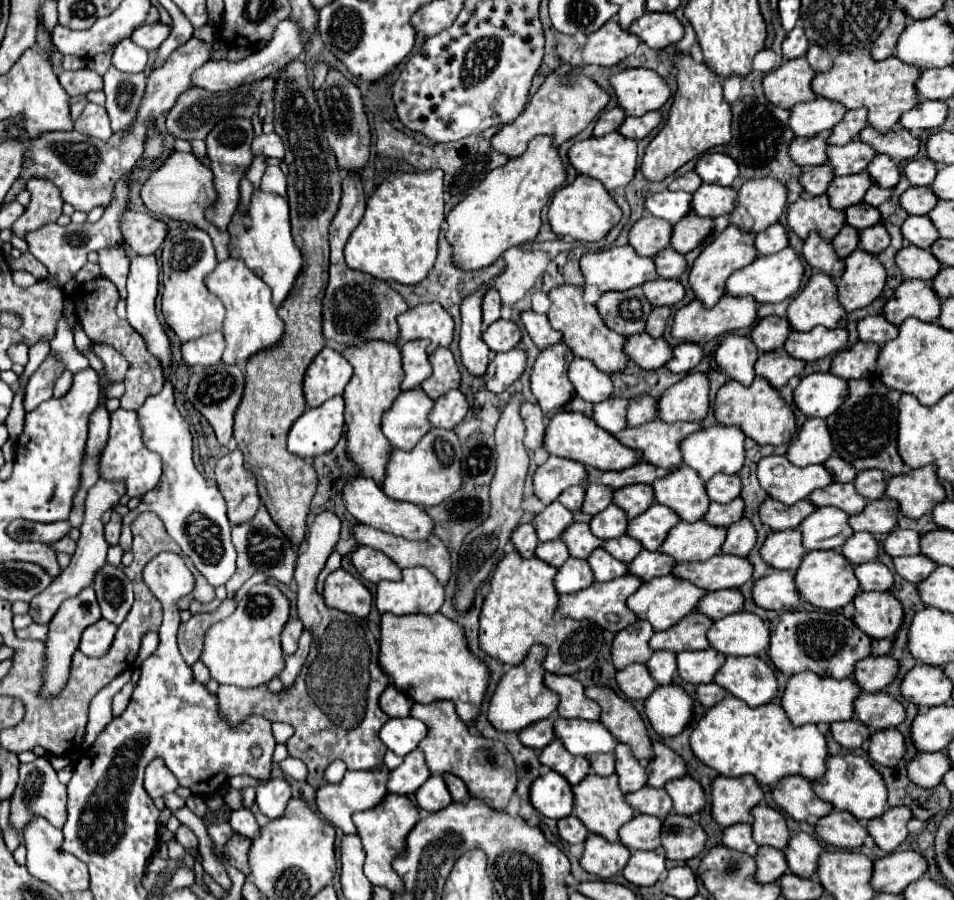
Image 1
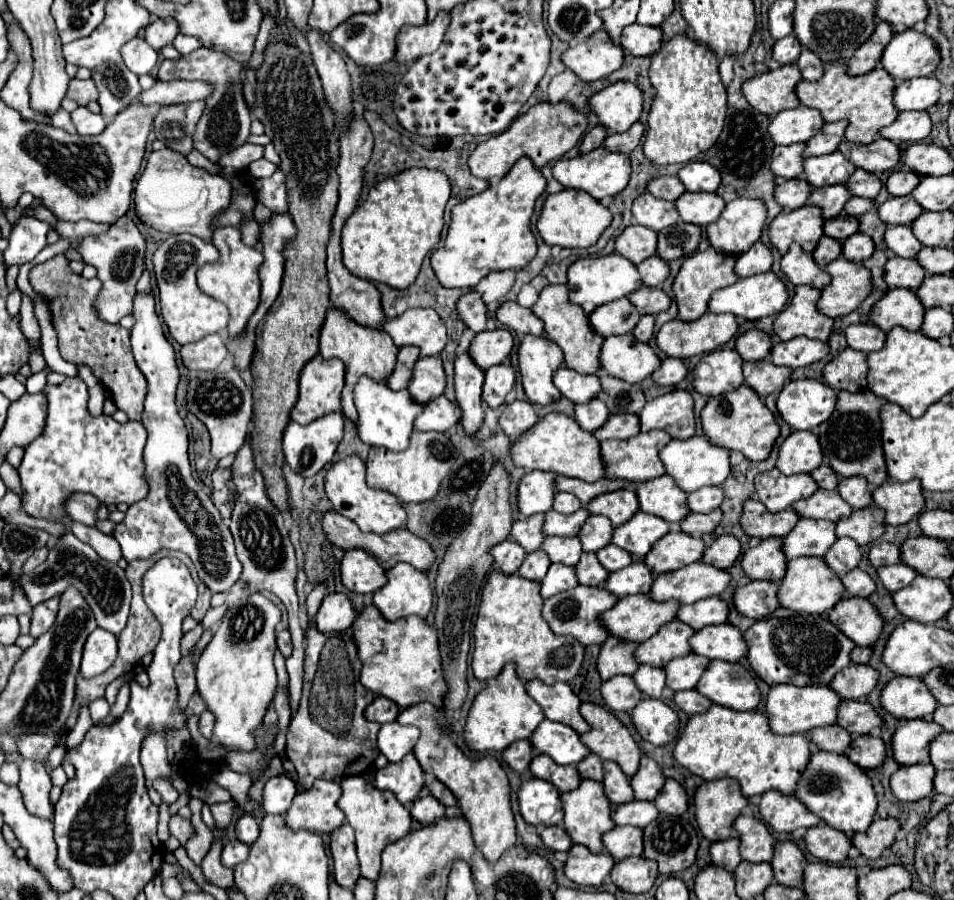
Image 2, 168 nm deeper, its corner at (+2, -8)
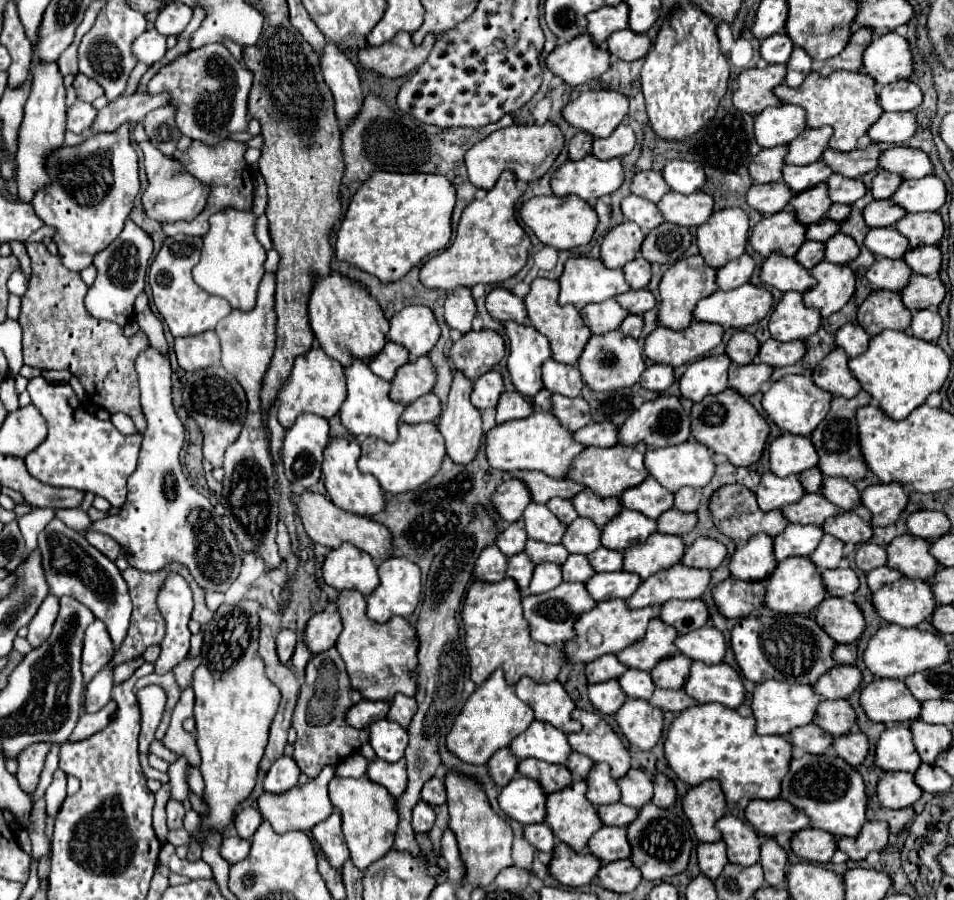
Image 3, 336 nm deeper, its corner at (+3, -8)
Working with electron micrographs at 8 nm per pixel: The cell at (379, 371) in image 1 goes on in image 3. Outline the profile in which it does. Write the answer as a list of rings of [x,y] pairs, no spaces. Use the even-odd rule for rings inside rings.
[[[343,274],[315,276],[309,296],[309,320],[321,348],[343,366],[347,366],[353,358],[369,360],[381,352],[387,342],[389,320],[383,316],[379,302],[363,284]]]

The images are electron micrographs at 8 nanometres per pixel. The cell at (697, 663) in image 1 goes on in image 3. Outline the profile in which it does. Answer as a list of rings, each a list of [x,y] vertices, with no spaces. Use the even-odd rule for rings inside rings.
[[[683,654],[669,656],[651,670],[651,678],[657,688],[677,690],[685,686],[685,680],[689,676],[689,666],[691,666],[691,660],[687,660]]]

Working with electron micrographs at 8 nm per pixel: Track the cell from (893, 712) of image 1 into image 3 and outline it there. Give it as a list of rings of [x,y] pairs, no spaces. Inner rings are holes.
[[[823,700],[817,708],[813,724],[831,736],[843,736],[855,724],[855,712],[847,700]]]

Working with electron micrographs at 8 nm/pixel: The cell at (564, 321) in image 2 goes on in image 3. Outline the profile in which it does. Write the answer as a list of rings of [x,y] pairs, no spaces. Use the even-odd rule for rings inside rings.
[[[535,278],[531,282],[531,290],[527,292],[527,296],[523,300],[525,308],[527,308],[527,318],[529,318],[529,324],[549,340],[553,360],[557,360],[561,364],[575,364],[577,358],[581,356],[581,350],[585,348],[591,332],[585,326],[577,308],[573,304],[559,306],[557,296],[559,296],[559,282],[553,282],[547,278]]]

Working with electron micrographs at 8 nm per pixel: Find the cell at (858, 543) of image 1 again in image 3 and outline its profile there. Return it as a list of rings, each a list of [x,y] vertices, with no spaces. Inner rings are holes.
[[[825,534],[821,538],[821,544],[817,546],[817,550],[813,550],[813,554],[809,556],[811,562],[819,568],[819,570],[827,570],[827,568],[837,568],[839,560],[843,558],[843,542],[837,540],[835,536]]]

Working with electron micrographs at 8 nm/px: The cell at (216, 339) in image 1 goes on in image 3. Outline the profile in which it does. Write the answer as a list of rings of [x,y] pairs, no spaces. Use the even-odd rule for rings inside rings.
[[[209,330],[197,336],[175,338],[175,354],[179,366],[187,372],[219,364],[221,360],[219,336],[215,334],[215,330]]]

